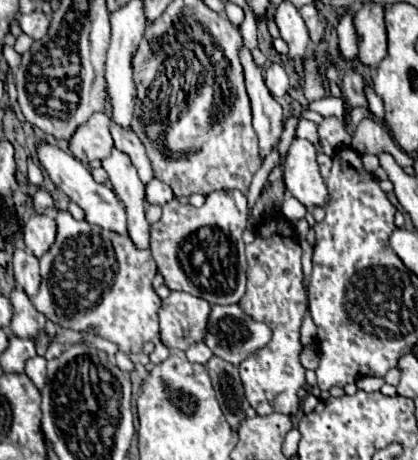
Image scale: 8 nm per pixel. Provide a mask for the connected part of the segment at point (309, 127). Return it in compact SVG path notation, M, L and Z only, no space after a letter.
M298 116L298 124L296 124L296 132L294 132L294 138L306 138L310 140L314 146L320 146L318 144L318 132L316 132L316 124Z

